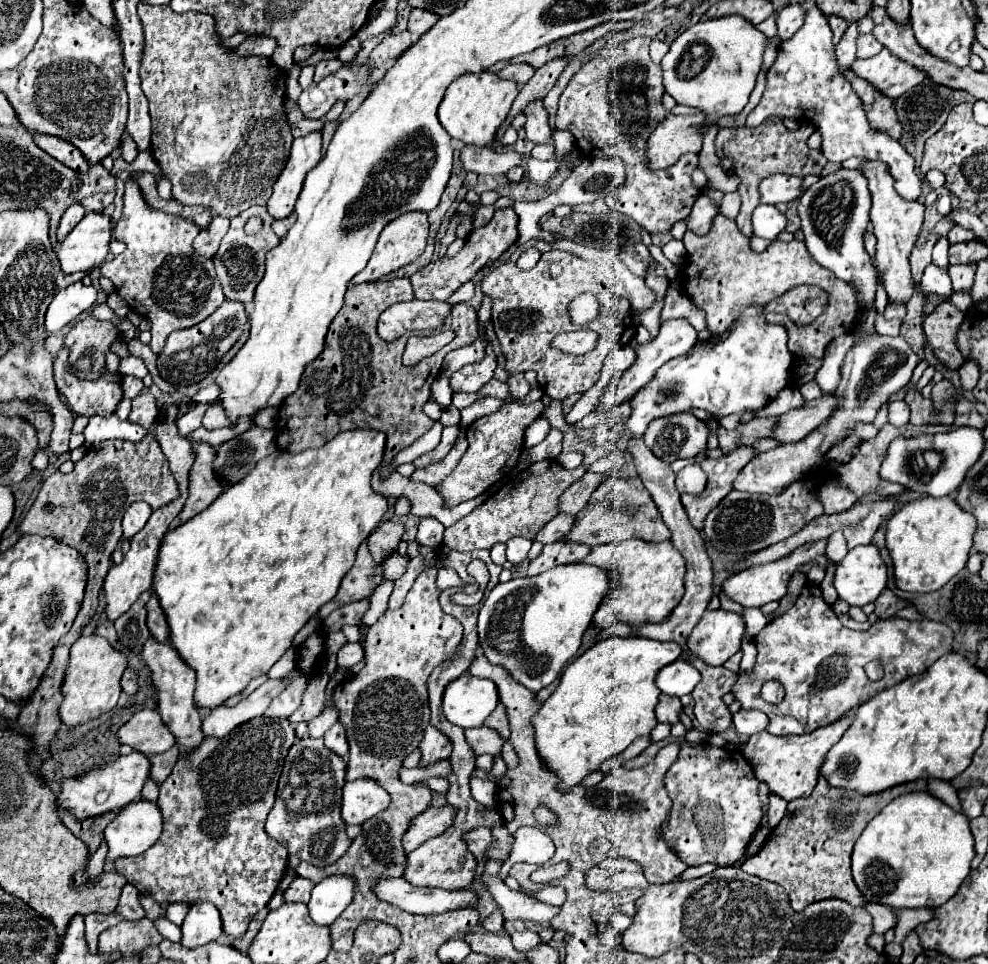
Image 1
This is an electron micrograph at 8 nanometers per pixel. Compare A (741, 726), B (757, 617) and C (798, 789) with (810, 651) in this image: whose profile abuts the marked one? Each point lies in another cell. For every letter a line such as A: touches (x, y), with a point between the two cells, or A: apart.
A: touches (761, 712)
B: touches (761, 629)
C: touches (808, 732)

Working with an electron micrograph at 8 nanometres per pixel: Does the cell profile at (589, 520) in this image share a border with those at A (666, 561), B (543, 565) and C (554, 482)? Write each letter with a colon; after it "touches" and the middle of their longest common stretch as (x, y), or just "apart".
A: touches (631, 538)
B: touches (576, 542)
C: apart

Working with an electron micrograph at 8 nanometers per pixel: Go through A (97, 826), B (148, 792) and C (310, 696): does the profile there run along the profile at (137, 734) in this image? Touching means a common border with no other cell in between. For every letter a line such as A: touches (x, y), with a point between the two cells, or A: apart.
A: apart
B: apart
C: apart

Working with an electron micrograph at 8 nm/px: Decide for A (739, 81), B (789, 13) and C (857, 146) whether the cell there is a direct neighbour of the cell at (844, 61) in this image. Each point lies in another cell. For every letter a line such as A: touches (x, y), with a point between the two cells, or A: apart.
A: apart
B: apart
C: touches (836, 62)

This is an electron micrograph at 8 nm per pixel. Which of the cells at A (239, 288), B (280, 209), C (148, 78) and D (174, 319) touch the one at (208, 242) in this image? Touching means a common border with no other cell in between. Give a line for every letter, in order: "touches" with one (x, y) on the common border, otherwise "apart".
A: touches (222, 238)
B: apart
C: touches (224, 216)
D: touches (194, 248)

